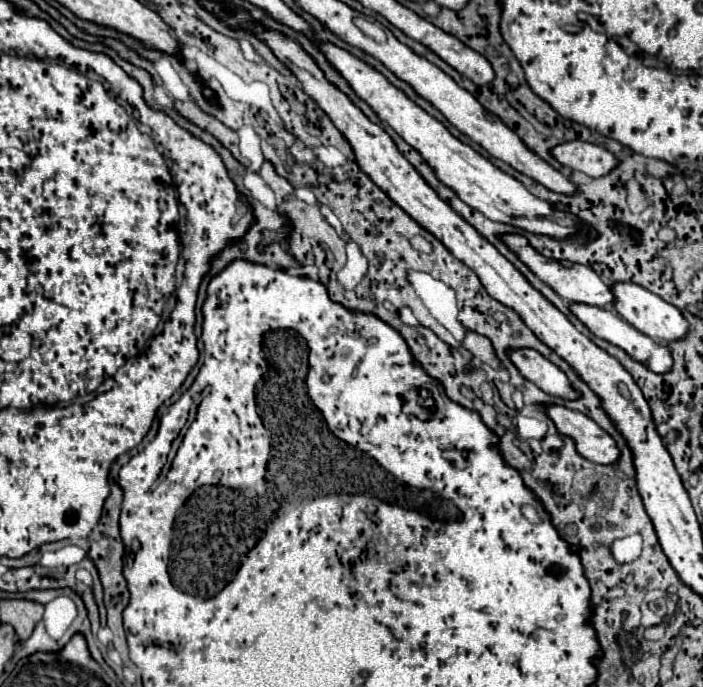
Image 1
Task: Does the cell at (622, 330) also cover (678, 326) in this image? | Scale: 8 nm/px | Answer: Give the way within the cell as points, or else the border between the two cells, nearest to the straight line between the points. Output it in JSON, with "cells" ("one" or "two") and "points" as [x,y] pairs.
{"cells":"two","points":[[614,308],[620,317],[626,319],[640,333],[670,345]]}

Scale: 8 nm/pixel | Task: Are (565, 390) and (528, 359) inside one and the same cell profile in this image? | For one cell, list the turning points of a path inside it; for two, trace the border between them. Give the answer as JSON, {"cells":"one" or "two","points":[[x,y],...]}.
{"cells":"one","points":[[546,372]]}

